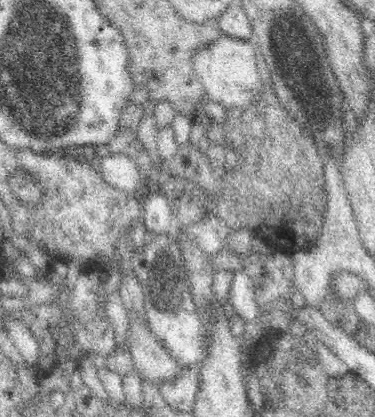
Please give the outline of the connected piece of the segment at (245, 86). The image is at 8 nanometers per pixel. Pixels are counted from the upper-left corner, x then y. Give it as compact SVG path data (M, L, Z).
M219 36L215 42L193 54L191 66L211 103L221 104L225 109L231 107L240 109L258 97L259 76L255 66L255 54L249 42L229 36Z

